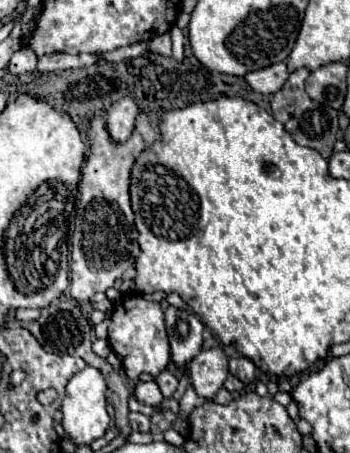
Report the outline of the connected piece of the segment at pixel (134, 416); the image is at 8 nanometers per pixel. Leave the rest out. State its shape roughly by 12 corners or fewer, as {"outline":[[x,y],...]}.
{"outline":[[130,412],[130,420],[134,430],[150,432],[150,418]]}

